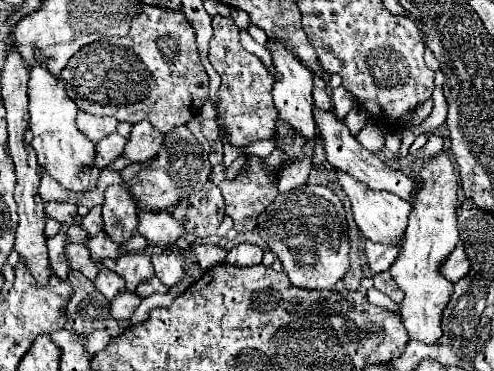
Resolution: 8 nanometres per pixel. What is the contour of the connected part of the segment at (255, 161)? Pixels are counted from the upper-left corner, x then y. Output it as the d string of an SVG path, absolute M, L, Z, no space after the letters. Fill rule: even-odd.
M249 155L247 157L247 163L249 163L249 171L241 177L237 177L237 179L233 179L233 181L229 181L225 175L223 175L223 171L225 171L225 167L223 165L217 165L213 171L211 171L211 181L215 181L215 185L221 189L221 193L223 193L223 197L225 197L225 213L233 219L233 223L235 223L235 229L239 231L239 233L247 233L247 231L251 231L251 229L255 229L257 227L257 217L259 217L259 213L263 213L265 209L267 209L267 205L277 197L277 177L273 177L271 173L267 173L263 167L261 167L261 161L263 159L259 159L259 157L255 157L255 155Z

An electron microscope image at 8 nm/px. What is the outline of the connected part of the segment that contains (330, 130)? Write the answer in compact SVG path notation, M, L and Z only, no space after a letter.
M313 109L313 117L315 117L315 125L317 125L317 135L321 137L323 141L323 147L325 147L325 155L327 155L327 161L335 167L335 169L341 169L345 173L349 173L351 177L363 181L365 185L369 185L371 189L375 191L391 191L395 193L397 197L409 201L411 199L411 191L415 189L415 183L411 177L407 177L403 171L397 171L397 169L391 169L389 165L385 165L377 155L369 153L365 147L361 147L361 143L351 137L349 129L337 121L337 117L331 113L331 111L321 111L321 109Z

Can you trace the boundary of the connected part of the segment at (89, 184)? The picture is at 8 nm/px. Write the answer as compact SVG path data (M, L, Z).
M35 51L35 59L37 63L31 67L31 79L29 79L29 113L31 113L31 121L29 121L29 129L33 133L33 141L31 147L37 153L37 161L47 169L47 173L57 179L63 187L71 189L71 191L89 191L95 187L97 177L99 177L99 169L95 167L95 143L91 139L87 139L79 129L77 129L77 113L79 107L75 105L75 101L67 95L65 83L53 75L47 69L47 57L41 51Z

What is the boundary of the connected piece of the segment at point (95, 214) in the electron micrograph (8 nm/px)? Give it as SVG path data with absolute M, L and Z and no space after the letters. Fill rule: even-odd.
M95 205L81 221L81 225L87 229L87 233L93 237L103 229L103 221L101 221L101 205Z

